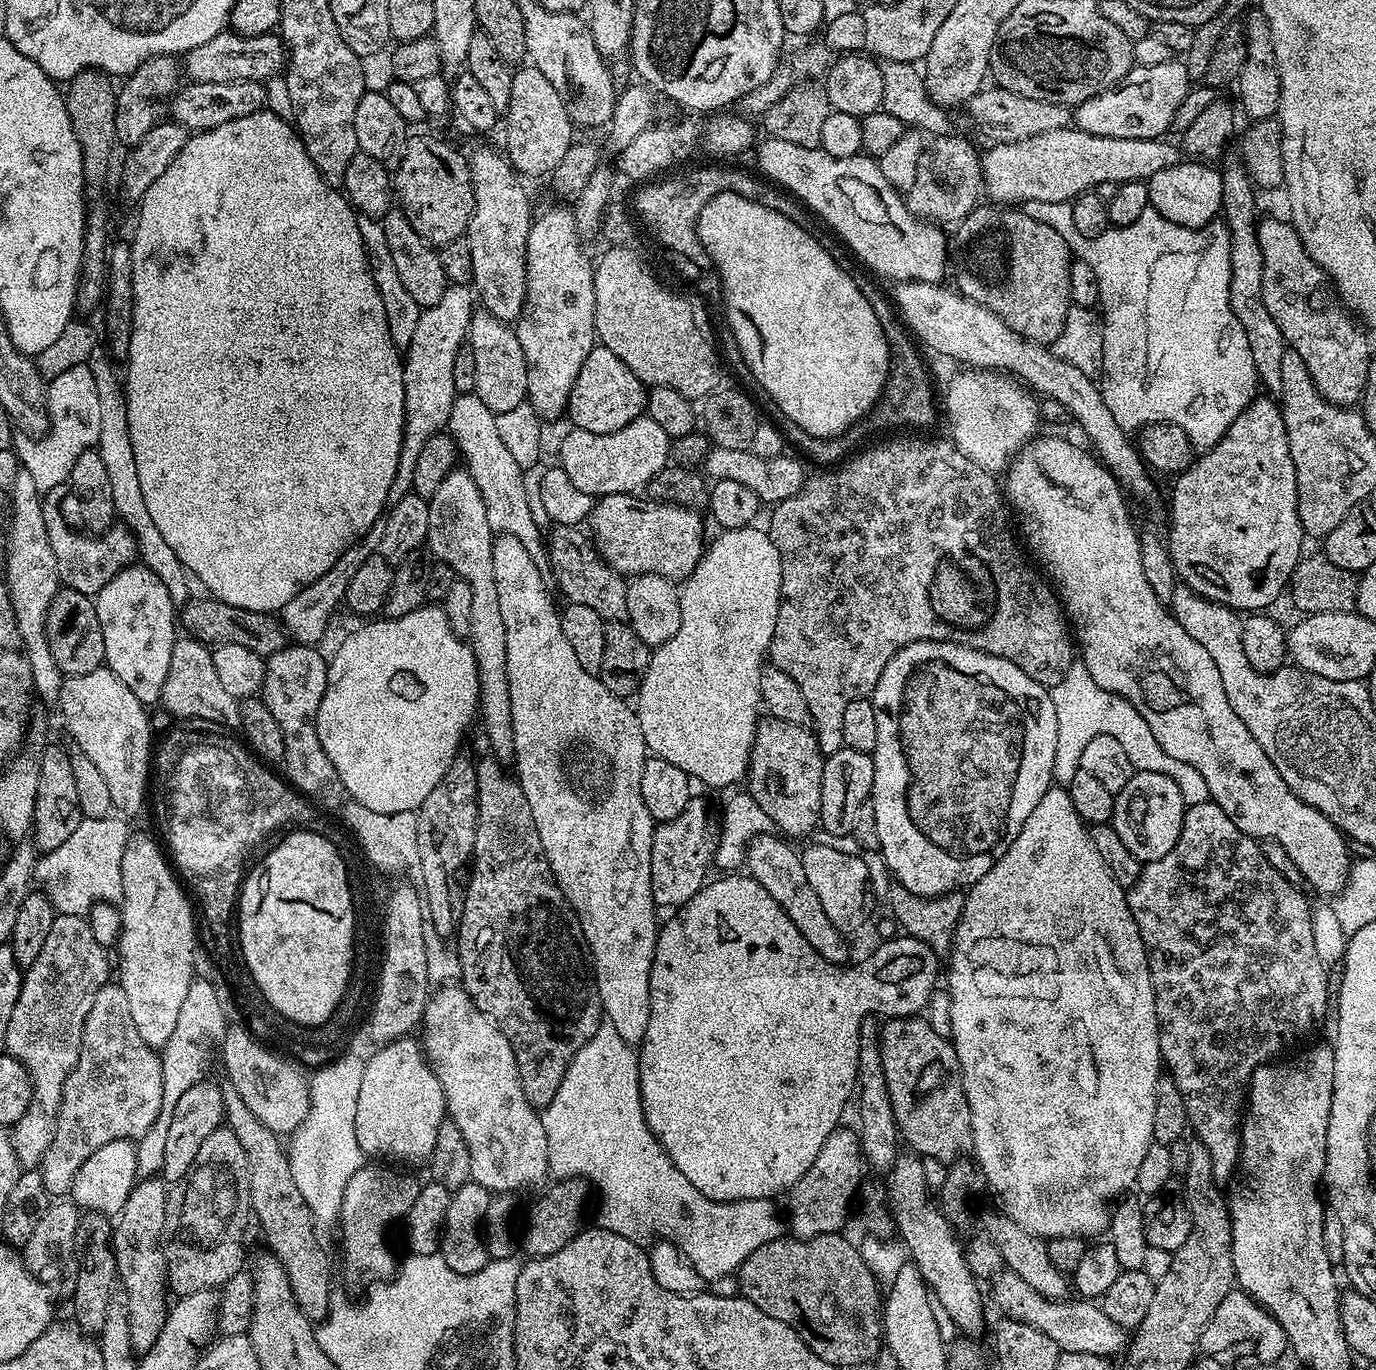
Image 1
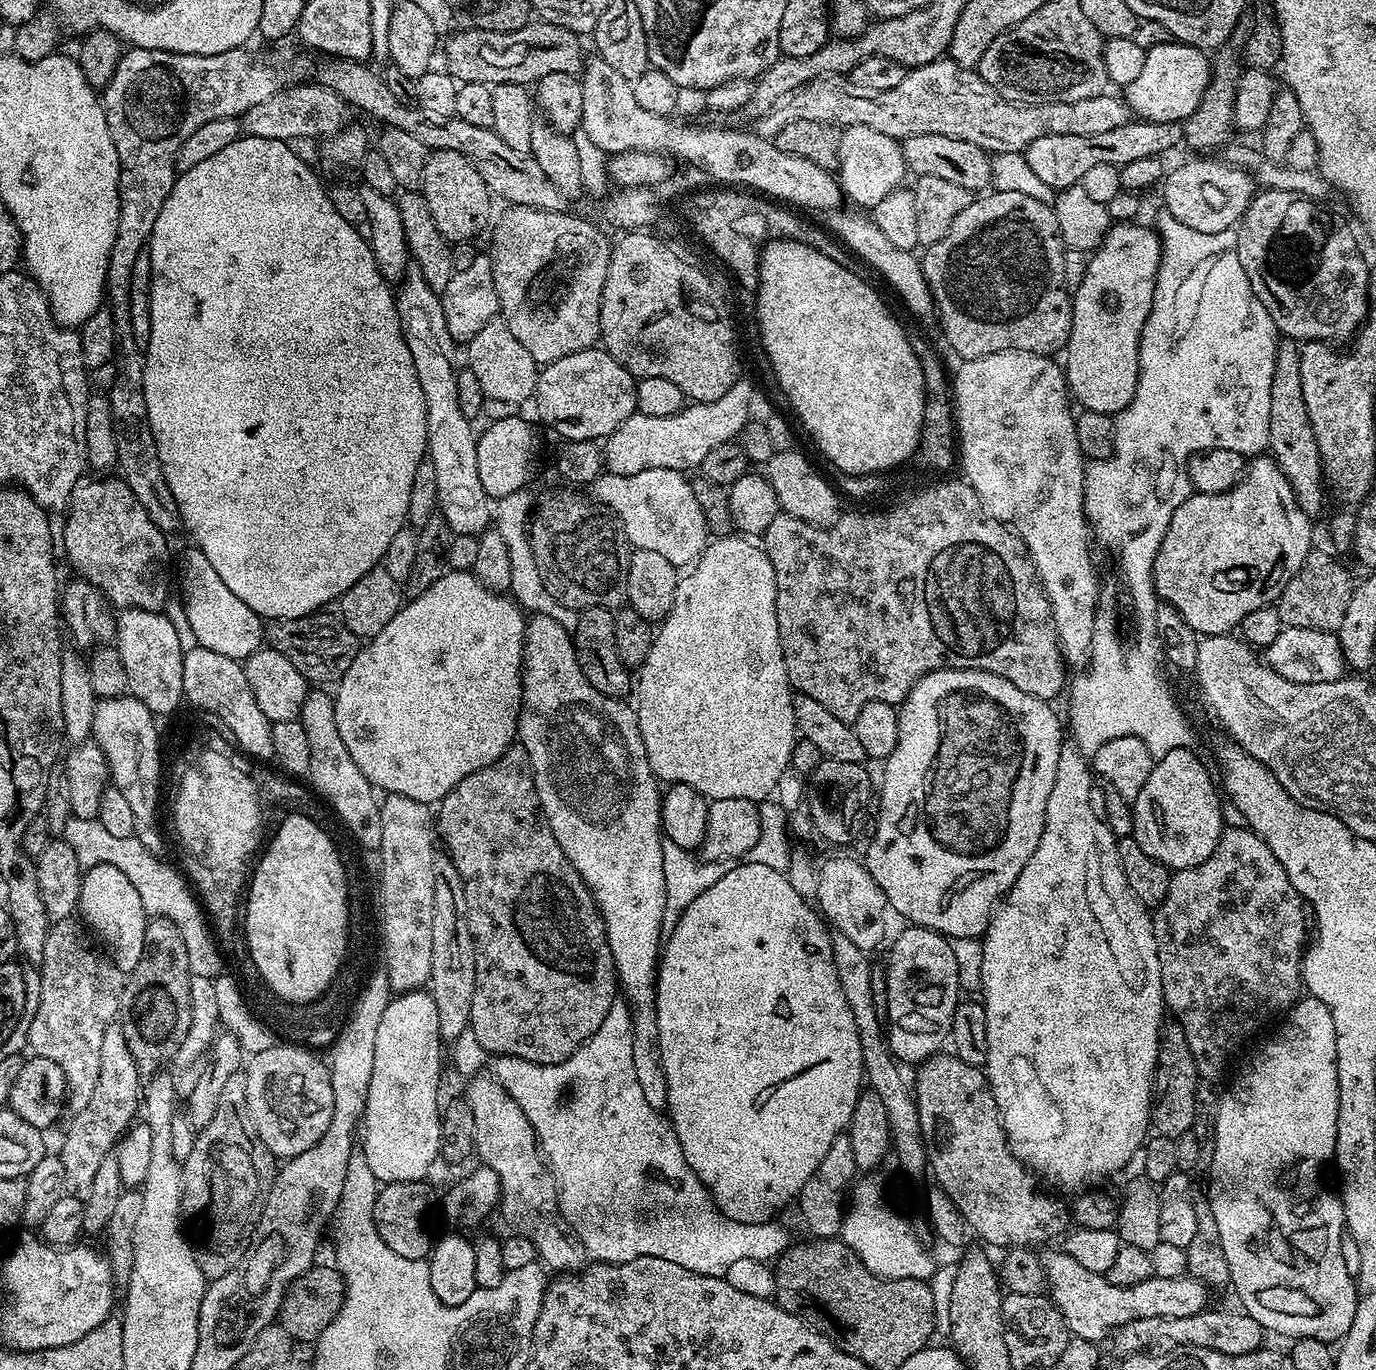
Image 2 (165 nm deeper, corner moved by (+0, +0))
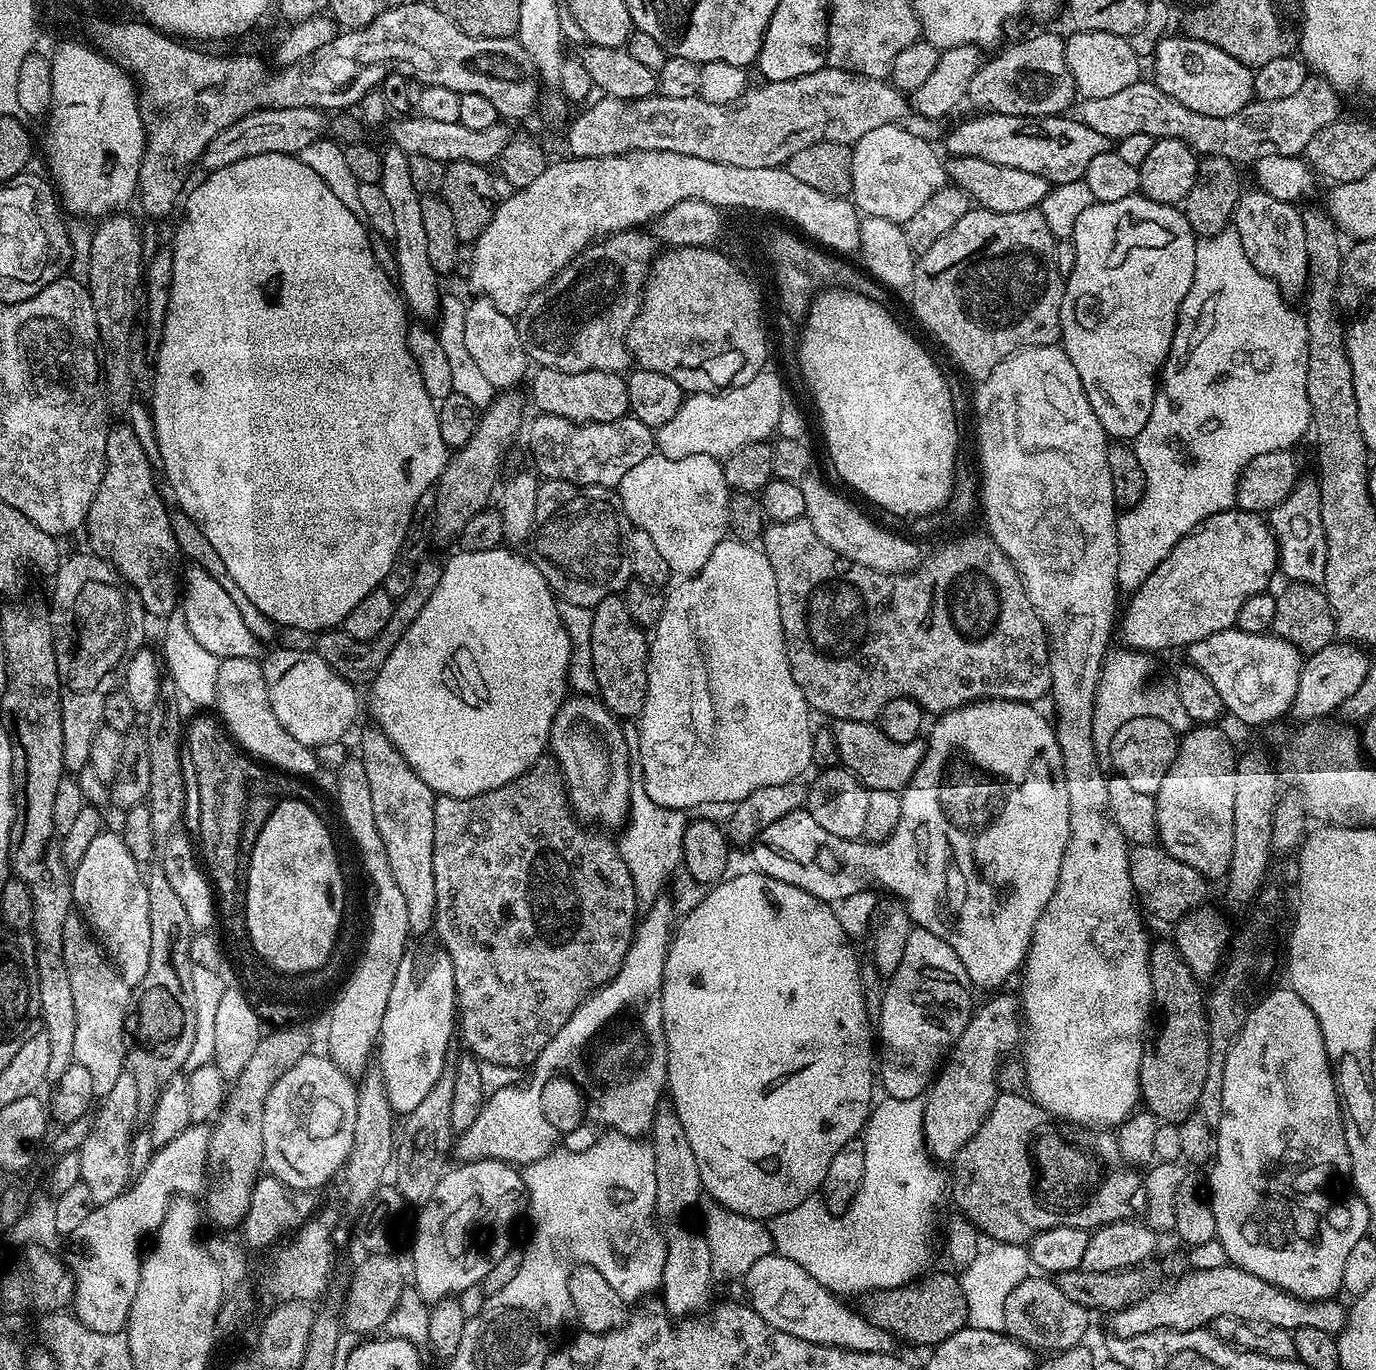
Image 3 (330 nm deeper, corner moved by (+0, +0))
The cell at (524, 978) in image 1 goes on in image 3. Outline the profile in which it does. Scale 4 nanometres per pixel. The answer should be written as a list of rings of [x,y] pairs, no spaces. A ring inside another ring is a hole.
[[[548,754],[534,761],[517,780],[512,780],[506,786],[498,786],[498,790],[470,798],[437,795],[434,806],[434,936],[448,951],[448,957],[454,966],[459,1035],[460,1032],[464,1035],[464,1040],[468,1043],[467,1051],[485,1065],[497,1064],[500,1068],[526,1067],[525,1069],[535,1065],[546,1042],[550,1042],[550,1038],[554,1038],[554,1034],[558,1034],[558,1030],[562,1030],[562,1026],[570,1022],[570,1014],[578,1010],[578,1006],[589,994],[607,984],[622,966],[632,936],[636,933],[638,905],[634,894],[634,878],[630,878],[630,870],[626,870],[626,862],[622,862],[620,849],[603,834],[605,835],[600,830],[589,830],[574,815],[568,802],[564,775]]]

